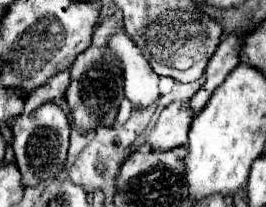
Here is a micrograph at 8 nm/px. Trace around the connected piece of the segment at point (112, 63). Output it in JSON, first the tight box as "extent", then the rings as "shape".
{"extent":[66,17,124,131],"shape":[[[108,17],[104,19],[94,35],[92,35],[92,45],[80,53],[74,61],[74,65],[70,67],[70,87],[66,91],[66,103],[72,111],[72,119],[74,119],[74,129],[78,131],[94,131],[100,125],[112,127],[118,115],[118,107],[120,101],[124,99],[124,91],[122,91],[122,67],[120,61],[114,57],[114,53],[108,49],[108,39],[114,31],[118,31],[122,27],[122,21]]]}

